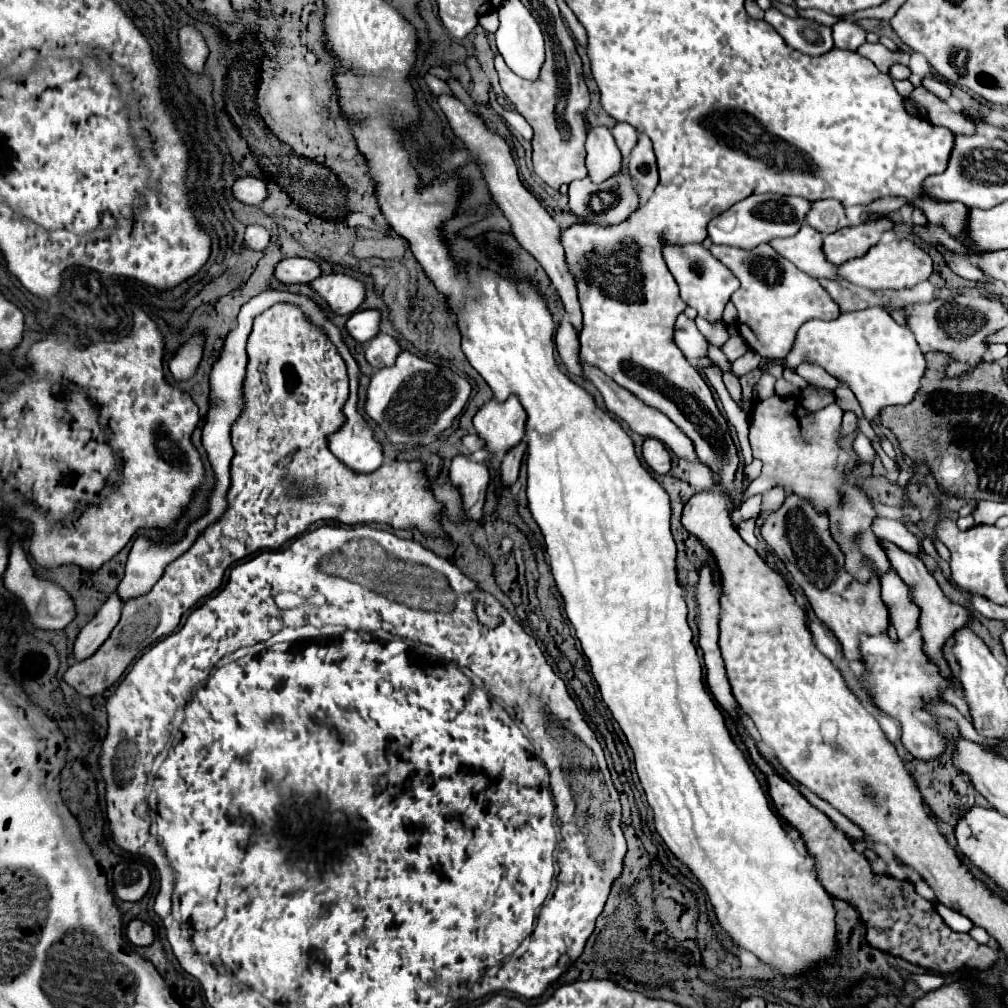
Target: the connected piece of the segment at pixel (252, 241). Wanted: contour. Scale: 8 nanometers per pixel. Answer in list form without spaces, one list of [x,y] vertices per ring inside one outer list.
[[[247,226],[247,232],[245,232],[245,244],[251,248],[251,250],[265,250],[267,244],[271,240],[271,234],[263,228],[263,226]]]

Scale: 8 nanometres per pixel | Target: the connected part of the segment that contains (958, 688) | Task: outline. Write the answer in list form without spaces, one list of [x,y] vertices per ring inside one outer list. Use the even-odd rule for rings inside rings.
[[[883,540],[881,544],[883,544],[883,548],[887,548],[887,556],[889,556],[889,560],[891,560],[891,566],[897,570],[897,574],[901,576],[901,580],[907,584],[907,588],[909,588],[909,592],[911,592],[911,596],[913,596],[913,602],[915,602],[915,604],[919,606],[919,610],[921,610],[921,612],[919,612],[919,632],[921,632],[921,638],[923,638],[923,650],[925,650],[925,654],[931,656],[931,662],[939,668],[939,674],[941,674],[945,680],[949,680],[951,688],[953,688],[955,692],[963,692],[963,686],[959,684],[959,680],[955,680],[955,676],[953,676],[951,670],[949,670],[947,660],[943,658],[943,646],[945,646],[947,638],[955,632],[955,628],[965,626],[967,622],[971,622],[971,618],[973,618],[971,612],[969,612],[967,608],[963,608],[961,604],[951,602],[951,600],[941,592],[937,580],[933,578],[933,574],[925,568],[925,564],[923,564],[919,558],[903,552],[901,548],[895,548],[895,544],[891,544],[891,542],[885,542],[885,540]]]

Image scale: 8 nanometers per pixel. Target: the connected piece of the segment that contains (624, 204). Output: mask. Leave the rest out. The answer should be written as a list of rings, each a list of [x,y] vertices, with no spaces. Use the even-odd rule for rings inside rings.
[[[613,176],[611,180],[603,184],[591,184],[589,178],[573,180],[569,184],[569,208],[575,216],[579,216],[585,222],[601,224],[601,226],[613,226],[625,222],[631,212],[639,208],[639,192],[631,188],[631,176]]]

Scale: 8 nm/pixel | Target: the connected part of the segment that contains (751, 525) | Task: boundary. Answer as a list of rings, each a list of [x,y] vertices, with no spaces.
[[[757,518],[743,520],[737,528],[740,536],[752,548],[755,548],[758,544],[758,540],[754,533],[756,519]]]

